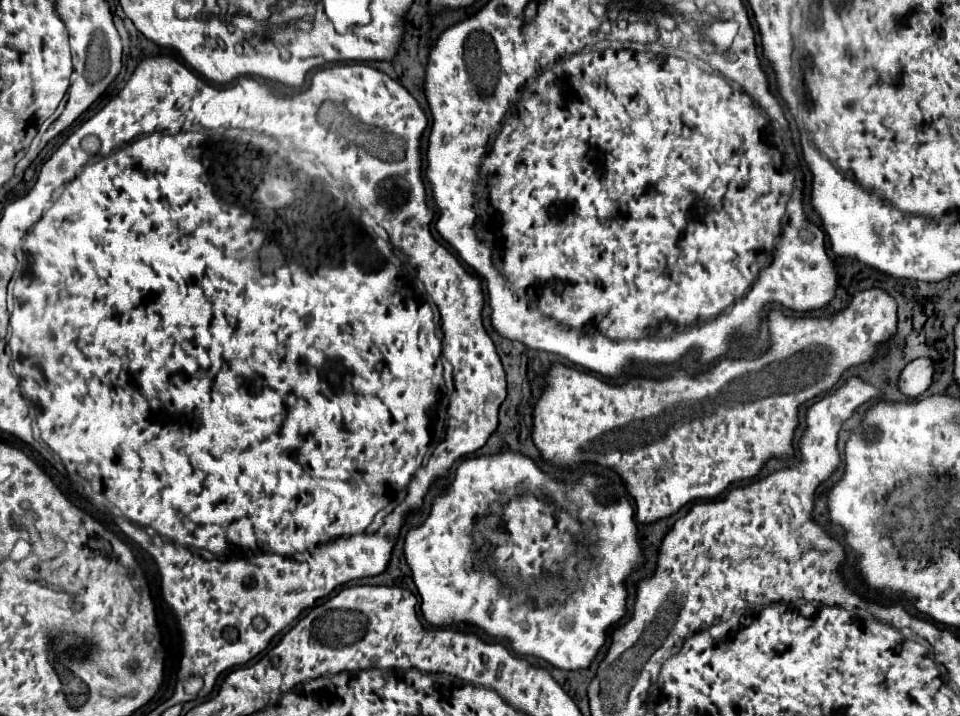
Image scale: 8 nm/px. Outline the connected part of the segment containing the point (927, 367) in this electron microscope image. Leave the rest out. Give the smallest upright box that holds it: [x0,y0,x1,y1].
[898,358,934,398]

